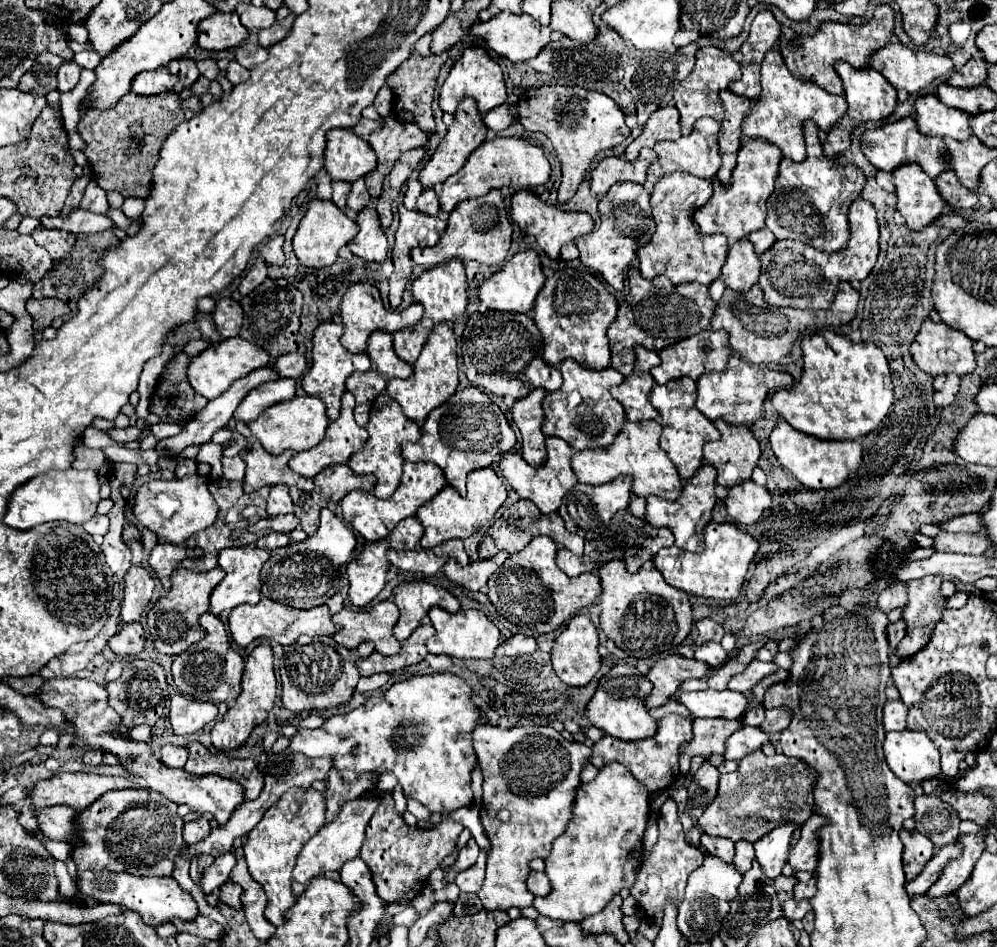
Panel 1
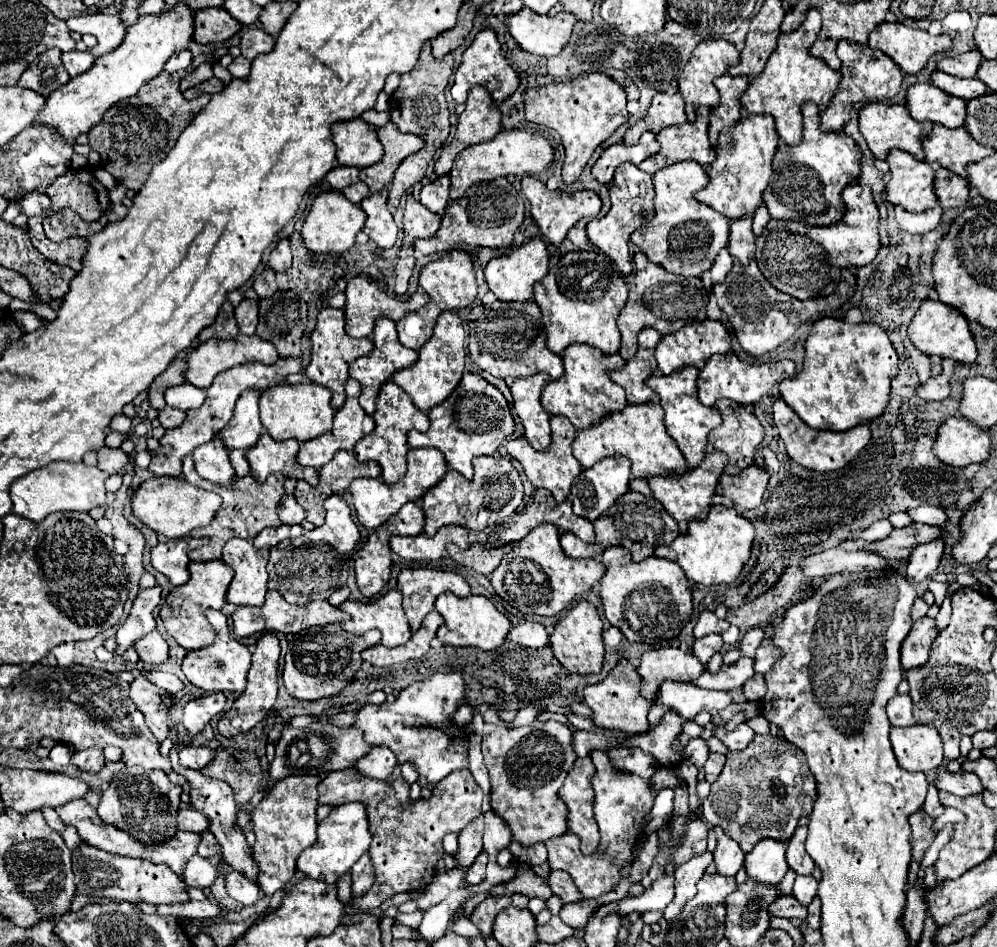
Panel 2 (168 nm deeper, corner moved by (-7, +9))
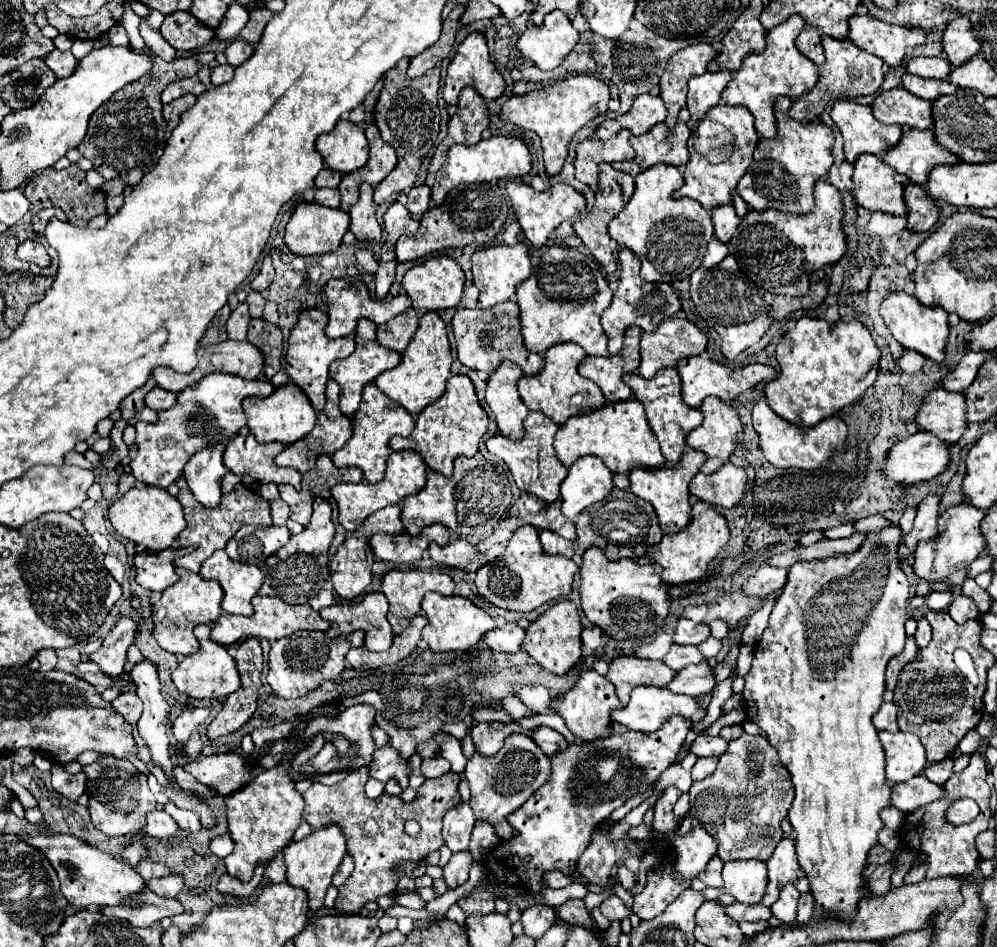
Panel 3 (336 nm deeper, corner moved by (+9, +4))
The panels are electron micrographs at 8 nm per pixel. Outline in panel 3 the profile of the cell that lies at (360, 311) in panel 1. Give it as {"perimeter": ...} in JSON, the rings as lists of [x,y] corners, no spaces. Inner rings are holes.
{"perimeter":[[[330,279],[324,287],[326,297],[328,297],[328,325],[326,325],[326,335],[330,339],[340,339],[340,337],[352,337],[358,319],[366,317],[374,323],[386,323],[388,319],[400,315],[402,311],[406,311],[410,307],[410,297],[406,293],[400,293],[398,297],[394,297],[392,301],[376,301],[370,297],[366,285],[362,281],[346,281],[346,279]]]}

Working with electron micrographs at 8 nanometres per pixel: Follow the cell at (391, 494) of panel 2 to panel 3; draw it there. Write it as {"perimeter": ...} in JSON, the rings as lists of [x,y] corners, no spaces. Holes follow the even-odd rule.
{"perimeter":[[[398,451],[398,453],[390,453],[390,463],[386,469],[386,477],[378,483],[378,485],[368,485],[368,483],[340,483],[332,487],[332,497],[336,499],[338,505],[338,521],[346,531],[354,531],[358,529],[364,519],[368,515],[372,515],[374,511],[392,505],[392,503],[400,503],[404,497],[418,493],[424,483],[426,483],[426,463],[420,457],[420,453],[416,451]]]}

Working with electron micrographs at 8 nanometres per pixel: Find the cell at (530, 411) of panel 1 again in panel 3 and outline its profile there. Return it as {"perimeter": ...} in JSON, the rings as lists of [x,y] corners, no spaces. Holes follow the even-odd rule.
{"perimeter":[[[504,361],[486,383],[486,403],[496,417],[500,433],[512,441],[524,439],[524,417],[528,407],[518,395],[518,381],[524,377],[518,365]]]}

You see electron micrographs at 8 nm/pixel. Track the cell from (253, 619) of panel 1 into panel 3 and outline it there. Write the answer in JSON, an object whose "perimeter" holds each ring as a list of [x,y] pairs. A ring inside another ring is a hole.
{"perimeter":[[[254,597],[254,615],[242,617],[242,615],[228,615],[222,613],[214,625],[212,625],[212,639],[220,645],[232,645],[240,639],[246,637],[256,637],[256,639],[268,639],[268,641],[278,641],[286,635],[292,635],[296,631],[328,631],[330,623],[324,621],[310,605],[290,605],[278,597]]]}

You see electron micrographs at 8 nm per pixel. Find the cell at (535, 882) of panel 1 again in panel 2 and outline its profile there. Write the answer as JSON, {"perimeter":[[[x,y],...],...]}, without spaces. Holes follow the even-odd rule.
{"perimeter":[[[552,870],[552,872],[550,872],[548,886],[550,886],[550,890],[552,890],[564,904],[584,900],[584,896],[578,892],[578,888],[576,888],[576,884],[572,882],[572,878],[570,878],[566,872],[562,872],[562,870]]]}

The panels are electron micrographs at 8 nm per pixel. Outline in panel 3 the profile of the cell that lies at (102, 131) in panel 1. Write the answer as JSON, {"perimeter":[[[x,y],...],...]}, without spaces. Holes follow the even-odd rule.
{"perimeter":[[[152,53],[154,67],[138,81],[126,85],[112,99],[102,103],[90,117],[88,133],[78,145],[78,151],[92,161],[94,169],[106,179],[122,179],[126,187],[134,187],[146,171],[150,171],[164,153],[166,121],[162,119],[162,89],[176,81],[196,75],[200,69],[200,57],[196,53],[182,53],[172,63],[158,59]]]}

